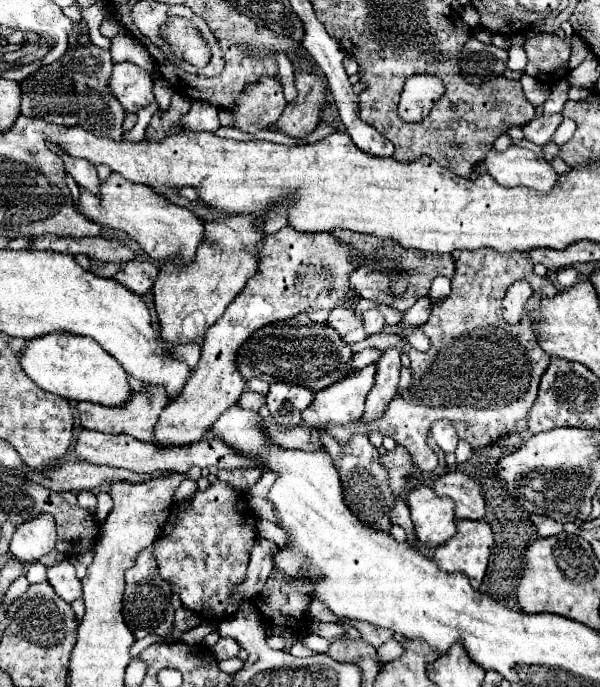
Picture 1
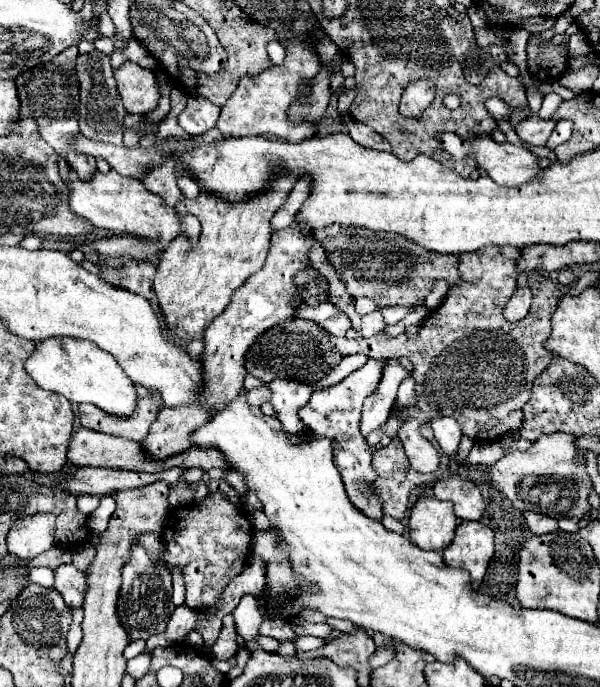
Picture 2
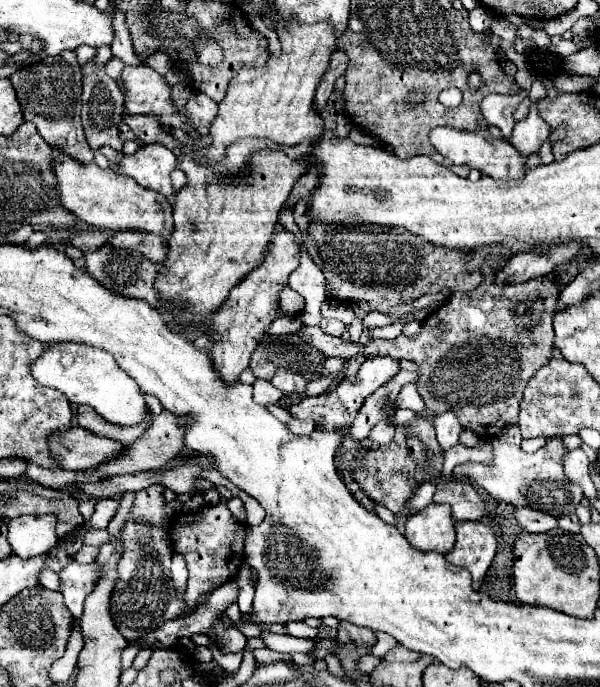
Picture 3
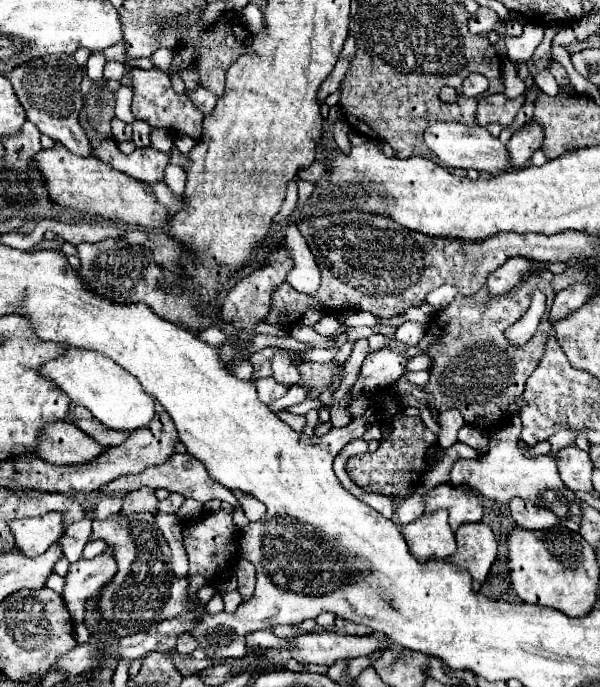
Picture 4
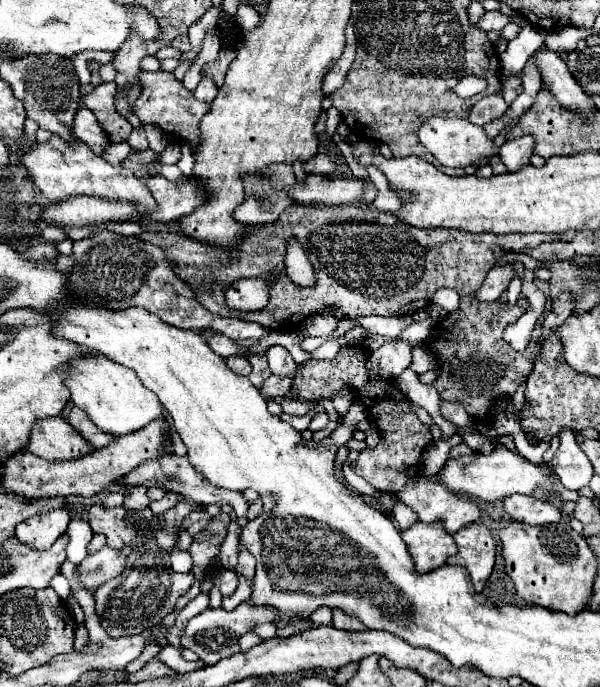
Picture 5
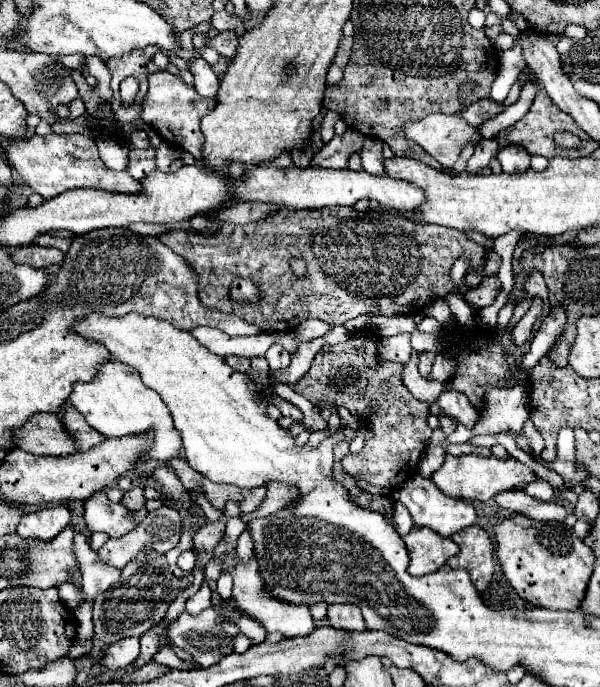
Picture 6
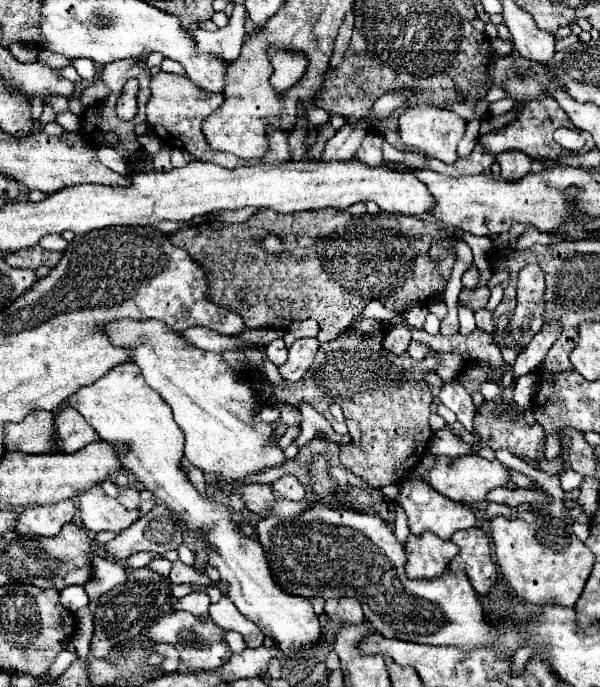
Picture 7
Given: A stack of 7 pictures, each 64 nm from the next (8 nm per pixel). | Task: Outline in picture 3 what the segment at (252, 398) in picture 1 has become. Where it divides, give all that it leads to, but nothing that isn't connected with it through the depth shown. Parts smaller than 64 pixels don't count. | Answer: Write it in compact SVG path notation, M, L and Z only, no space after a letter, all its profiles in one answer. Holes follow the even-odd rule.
M256 380L256 384L254 384L254 400L258 402L258 404L262 404L262 406L266 406L266 404L276 404L278 400L280 400L280 390L276 390L270 382L266 382L266 380Z

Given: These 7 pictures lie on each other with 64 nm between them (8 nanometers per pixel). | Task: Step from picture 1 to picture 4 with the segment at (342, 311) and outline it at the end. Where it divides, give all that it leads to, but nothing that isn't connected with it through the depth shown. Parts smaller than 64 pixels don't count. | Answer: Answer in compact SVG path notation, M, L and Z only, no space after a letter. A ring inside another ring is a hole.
M326 314L326 316L322 316L320 318L320 322L314 326L322 336L334 336L336 332L338 332L338 328L340 328L340 322L338 322L338 318L334 316L334 314Z

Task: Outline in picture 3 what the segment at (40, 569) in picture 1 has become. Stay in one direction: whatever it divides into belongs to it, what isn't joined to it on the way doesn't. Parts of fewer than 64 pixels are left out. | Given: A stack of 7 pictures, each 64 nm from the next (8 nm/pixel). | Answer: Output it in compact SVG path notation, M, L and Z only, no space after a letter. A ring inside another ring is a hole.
M46 568L46 572L40 572L38 582L40 582L40 586L44 586L44 588L48 588L48 590L58 590L58 588L60 588L58 574L52 572L50 568Z

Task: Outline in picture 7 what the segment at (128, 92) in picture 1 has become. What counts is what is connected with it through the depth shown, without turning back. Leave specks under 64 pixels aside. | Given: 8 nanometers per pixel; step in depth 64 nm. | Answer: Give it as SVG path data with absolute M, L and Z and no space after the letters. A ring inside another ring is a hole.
M158 72L156 76L152 76L150 90L152 90L152 96L146 104L146 122L150 124L150 128L156 132L156 136L164 144L168 144L170 148L174 146L174 148L190 152L194 160L214 162L214 164L224 166L224 168L238 168L238 166L246 164L244 160L240 160L232 154L224 154L224 152L214 154L206 142L206 136L202 134L202 120L222 104L220 92L208 94L208 92L200 90L186 76L176 76L176 74L166 74L166 72Z

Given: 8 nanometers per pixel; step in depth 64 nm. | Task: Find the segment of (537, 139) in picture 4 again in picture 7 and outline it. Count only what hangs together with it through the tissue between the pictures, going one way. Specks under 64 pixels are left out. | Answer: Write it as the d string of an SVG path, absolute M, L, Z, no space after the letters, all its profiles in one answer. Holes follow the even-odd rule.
M500 152L500 156L496 156L496 160L502 168L504 178L522 178L530 172L532 158L524 156L524 152Z

